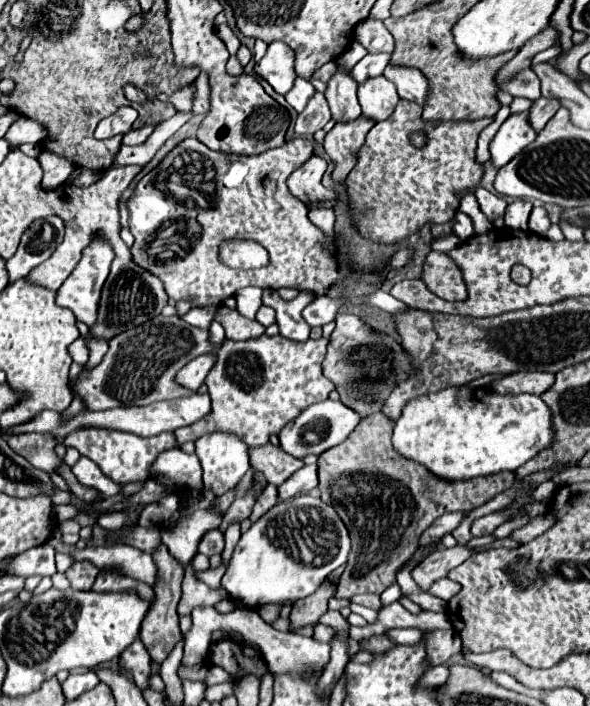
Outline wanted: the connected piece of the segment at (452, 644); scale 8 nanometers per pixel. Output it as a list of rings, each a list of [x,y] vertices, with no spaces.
[[[432,629],[424,631],[424,641],[426,641],[426,661],[430,667],[436,667],[440,663],[446,663],[452,655],[462,651],[460,637],[450,629]]]

